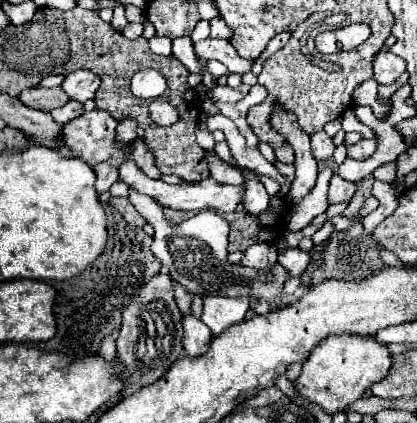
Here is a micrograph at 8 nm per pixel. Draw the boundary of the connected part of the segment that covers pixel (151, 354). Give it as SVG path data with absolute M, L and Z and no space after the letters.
M168 273L154 275L134 303L124 311L122 329L116 339L118 361L122 367L122 391L136 393L140 387L156 383L182 355L182 315L174 297L174 279Z

